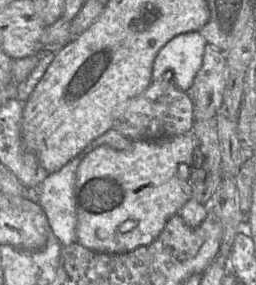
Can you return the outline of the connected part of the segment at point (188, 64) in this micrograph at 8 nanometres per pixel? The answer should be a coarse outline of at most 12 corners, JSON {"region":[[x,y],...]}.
{"region":[[182,33],[158,52],[152,83],[188,93],[203,63],[205,38]]}

